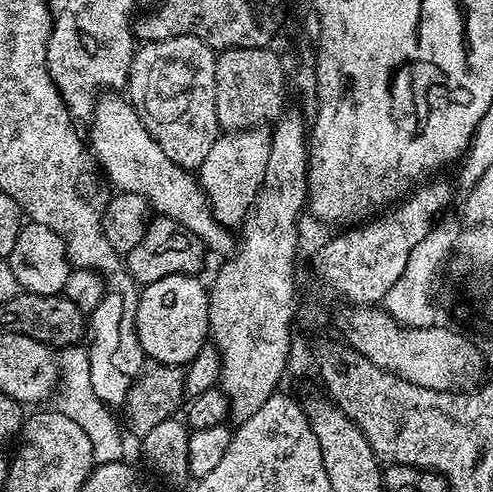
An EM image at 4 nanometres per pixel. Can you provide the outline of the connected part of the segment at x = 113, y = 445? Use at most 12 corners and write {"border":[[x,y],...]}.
{"border":[[59,352],[56,411],[91,442],[94,465],[125,460],[122,425],[91,387],[89,353]]}

